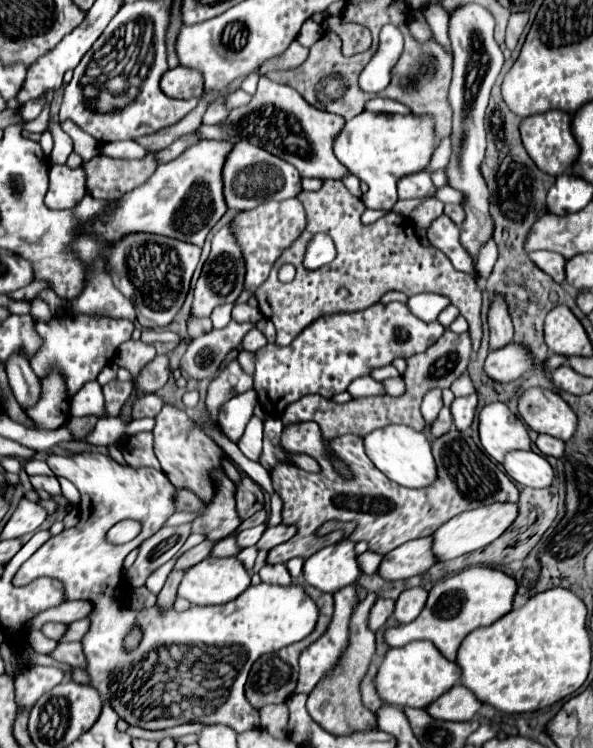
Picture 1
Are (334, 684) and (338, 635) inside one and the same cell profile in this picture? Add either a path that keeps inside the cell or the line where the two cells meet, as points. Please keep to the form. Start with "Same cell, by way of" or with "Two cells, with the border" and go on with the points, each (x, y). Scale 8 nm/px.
Two cells, with the border (308, 695), (313, 692), (313, 689), (317, 687), (321, 679), (336, 667), (344, 648), (347, 648), (350, 616), (359, 600)

